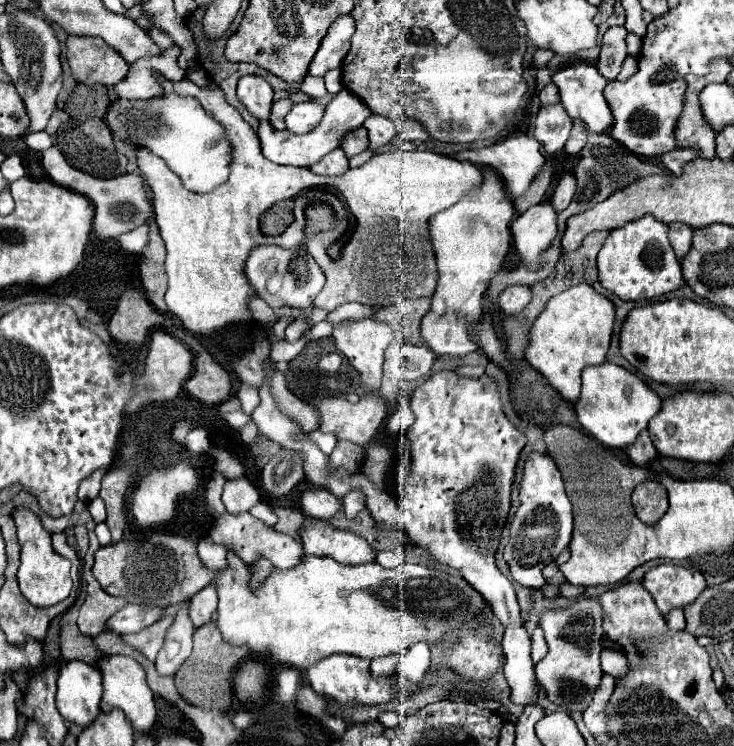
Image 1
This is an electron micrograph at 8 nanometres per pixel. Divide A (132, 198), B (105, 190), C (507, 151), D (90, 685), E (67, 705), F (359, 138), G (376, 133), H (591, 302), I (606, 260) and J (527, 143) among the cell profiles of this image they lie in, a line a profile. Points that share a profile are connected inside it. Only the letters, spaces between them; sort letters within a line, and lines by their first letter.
A B
C J
D E
F
G
H
I

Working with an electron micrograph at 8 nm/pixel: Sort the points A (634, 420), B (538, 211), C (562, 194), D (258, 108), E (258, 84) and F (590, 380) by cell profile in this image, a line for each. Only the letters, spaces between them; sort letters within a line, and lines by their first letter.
A F
B
C
D E

